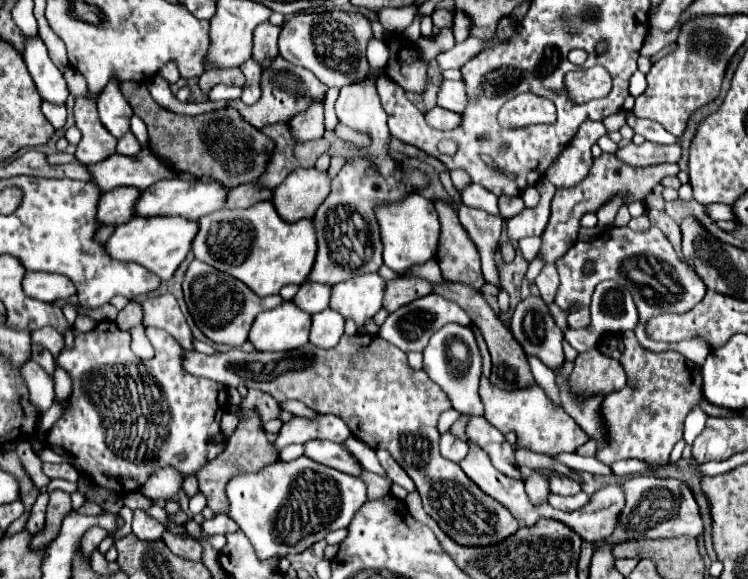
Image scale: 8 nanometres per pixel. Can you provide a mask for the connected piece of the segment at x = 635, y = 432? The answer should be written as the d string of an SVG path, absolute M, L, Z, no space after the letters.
M626 330L622 338L624 354L620 358L620 364L626 370L628 382L624 390L608 394L602 402L602 416L608 424L608 446L600 448L596 458L604 464L638 458L650 466L664 466L670 462L670 452L682 438L684 418L694 406L702 404L708 416L730 416L732 410L718 408L704 398L702 386L698 388L694 384L692 370L688 368L688 362L682 354L670 350L660 354L648 352L638 346L632 330Z

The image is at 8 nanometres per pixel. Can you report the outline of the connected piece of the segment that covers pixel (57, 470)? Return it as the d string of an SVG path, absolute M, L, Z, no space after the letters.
M42 464L42 470L48 478L64 478L68 482L78 482L80 472L70 464Z

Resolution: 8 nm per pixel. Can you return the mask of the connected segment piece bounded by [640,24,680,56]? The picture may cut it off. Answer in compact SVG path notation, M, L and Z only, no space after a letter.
M676 24L676 28L672 32L662 32L662 30L656 30L656 28L650 28L646 40L644 40L644 46L640 50L642 56L654 56L658 50L662 50L664 46L668 44L674 44L676 42L676 36L678 36L678 28L680 24Z

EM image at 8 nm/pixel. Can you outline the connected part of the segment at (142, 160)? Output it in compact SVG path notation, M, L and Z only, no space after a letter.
M144 148L136 156L112 154L104 162L88 166L88 170L90 170L94 182L104 192L114 190L118 186L134 186L138 190L146 190L148 186L152 186L160 180L178 176L178 172L172 170L172 166L168 166L168 162L164 162L164 158L150 154L148 148Z

